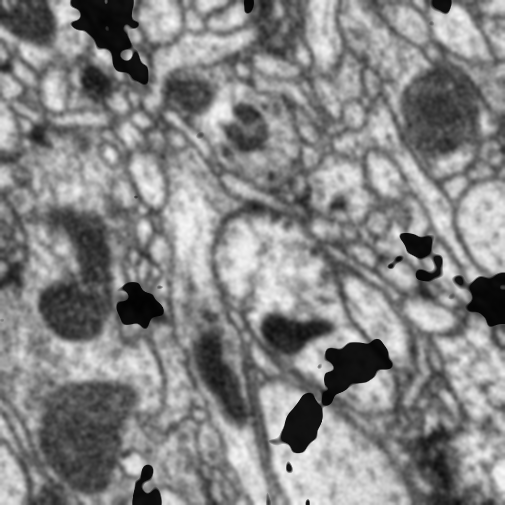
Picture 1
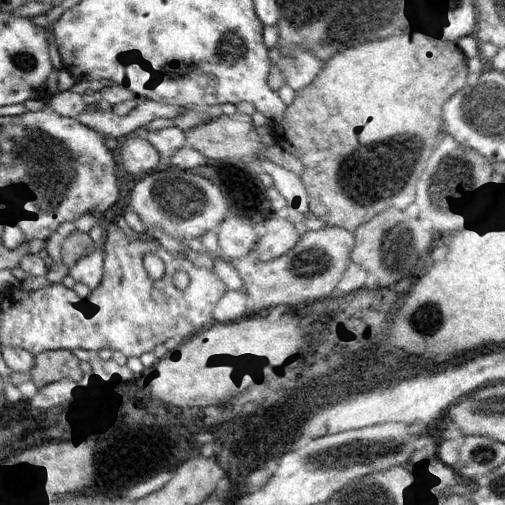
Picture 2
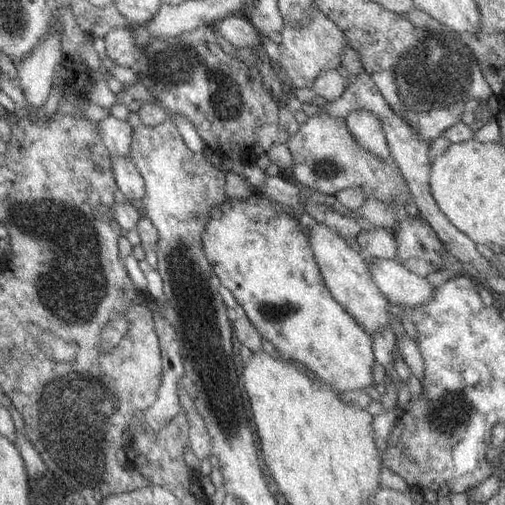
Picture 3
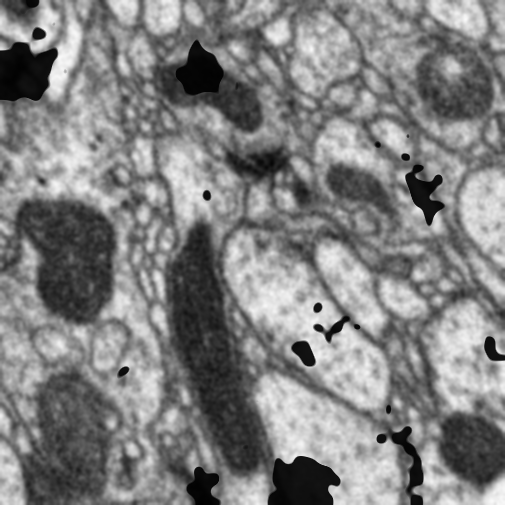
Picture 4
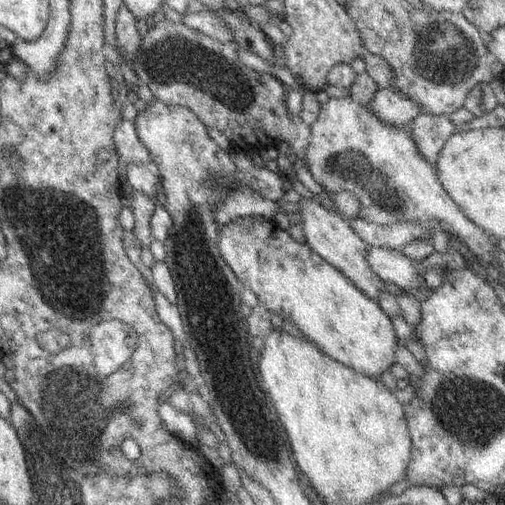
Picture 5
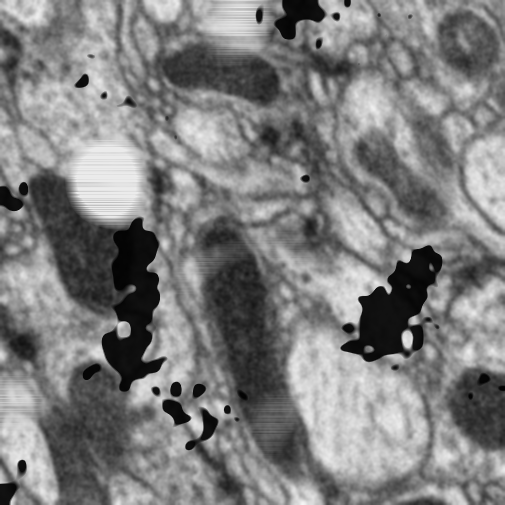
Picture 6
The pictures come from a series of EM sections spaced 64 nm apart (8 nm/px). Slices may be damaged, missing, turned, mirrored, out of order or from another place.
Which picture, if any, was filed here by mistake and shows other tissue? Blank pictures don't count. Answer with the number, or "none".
2

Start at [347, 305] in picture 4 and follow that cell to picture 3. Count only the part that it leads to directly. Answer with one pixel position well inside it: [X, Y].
[344, 271]

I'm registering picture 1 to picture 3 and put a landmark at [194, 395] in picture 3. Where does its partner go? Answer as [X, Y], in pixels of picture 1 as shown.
[201, 406]

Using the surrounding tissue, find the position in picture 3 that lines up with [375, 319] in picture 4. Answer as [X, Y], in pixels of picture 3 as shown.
[360, 294]

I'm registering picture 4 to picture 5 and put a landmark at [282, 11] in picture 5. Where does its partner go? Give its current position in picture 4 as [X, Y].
[284, 26]

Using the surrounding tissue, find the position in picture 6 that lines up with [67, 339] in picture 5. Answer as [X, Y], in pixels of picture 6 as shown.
[92, 334]

